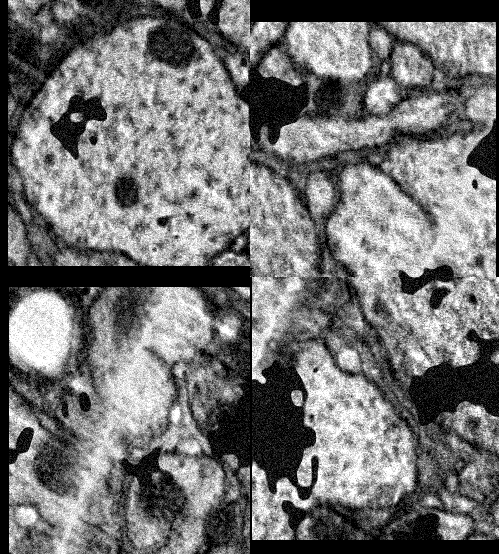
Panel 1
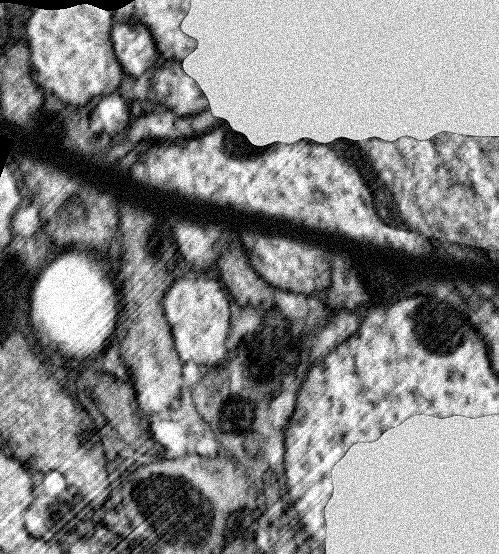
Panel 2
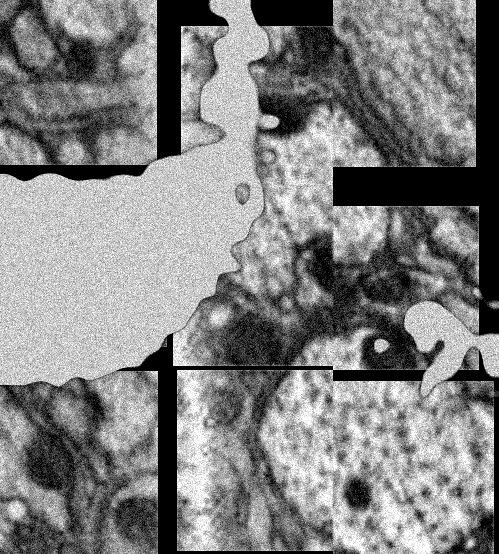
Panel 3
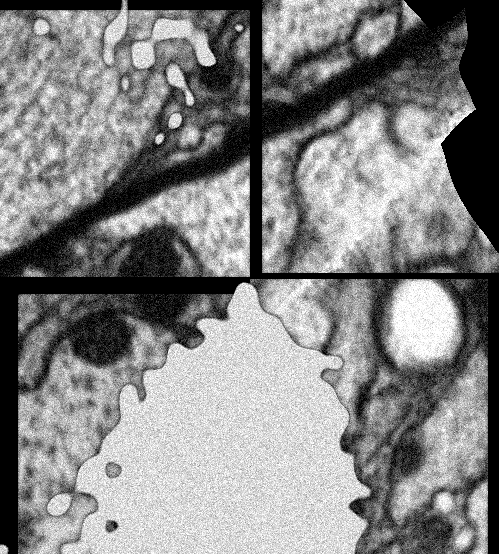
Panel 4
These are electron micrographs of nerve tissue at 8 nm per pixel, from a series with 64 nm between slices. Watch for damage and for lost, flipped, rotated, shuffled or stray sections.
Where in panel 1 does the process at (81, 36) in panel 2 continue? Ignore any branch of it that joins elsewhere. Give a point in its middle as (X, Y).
(327, 33)

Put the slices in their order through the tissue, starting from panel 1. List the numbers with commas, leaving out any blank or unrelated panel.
1, 3, 4, 2

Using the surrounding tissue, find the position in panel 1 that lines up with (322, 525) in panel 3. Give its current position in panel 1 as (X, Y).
(76, 241)

